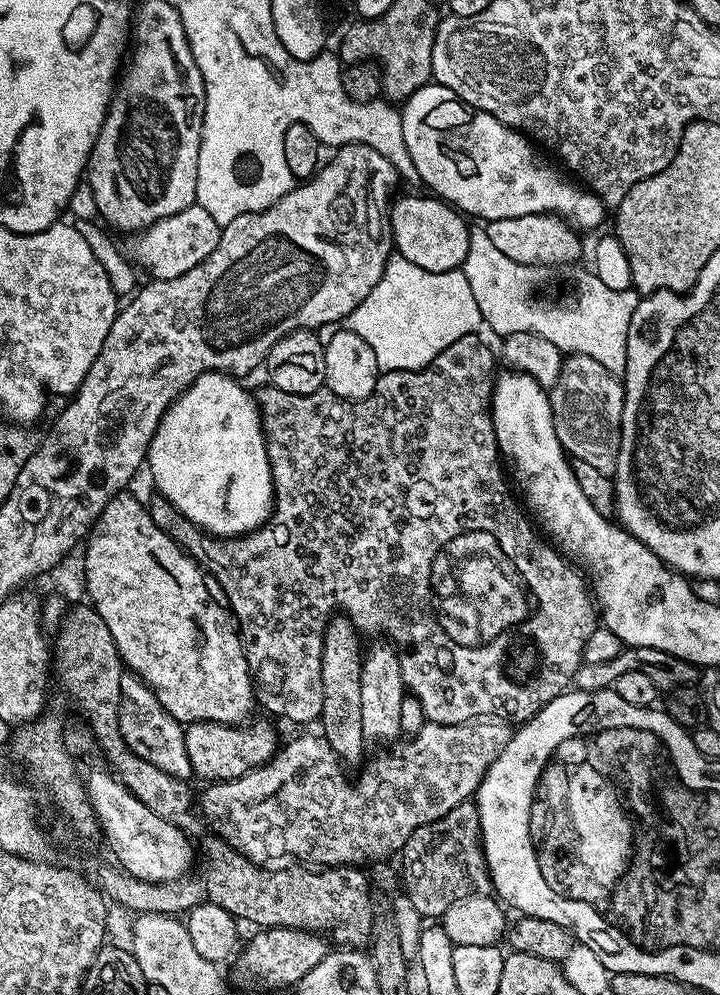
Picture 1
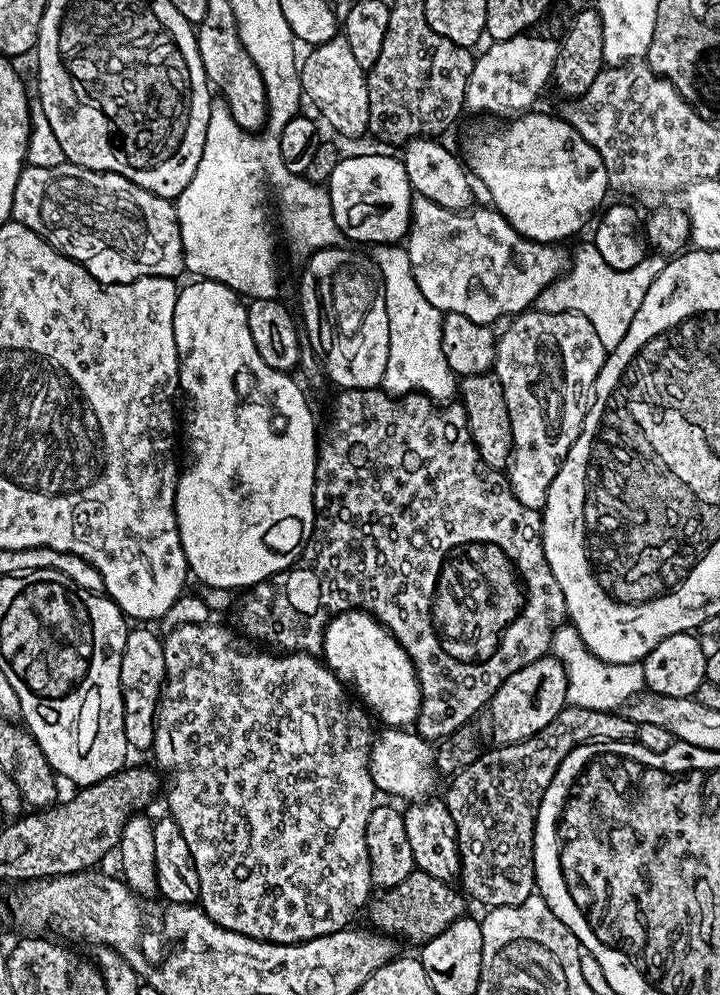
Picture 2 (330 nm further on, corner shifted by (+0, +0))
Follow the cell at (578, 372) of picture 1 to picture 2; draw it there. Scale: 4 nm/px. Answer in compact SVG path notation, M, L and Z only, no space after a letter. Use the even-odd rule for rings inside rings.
M529 310L521 312L509 324L512 325L504 333L501 331L496 341L494 365L494 375L502 382L502 394L506 394L506 410L510 410L512 459L508 462L506 475L518 502L540 510L562 462L568 457L570 446L574 446L582 430L606 350L592 323L573 312Z

